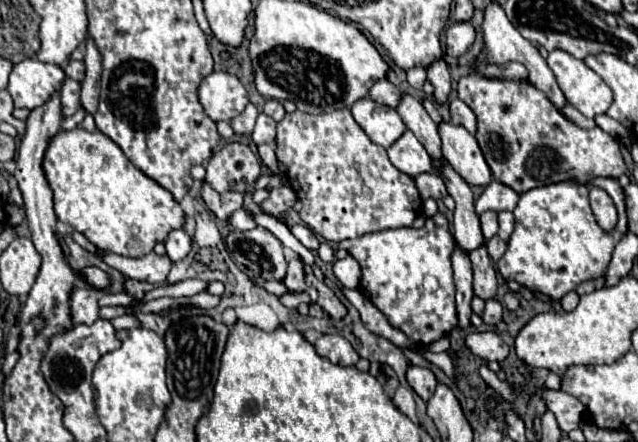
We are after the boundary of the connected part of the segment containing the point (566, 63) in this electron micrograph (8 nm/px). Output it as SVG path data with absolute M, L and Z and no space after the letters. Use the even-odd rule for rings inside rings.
M554 49L546 61L568 103L574 105L584 117L592 119L608 111L612 105L612 91L598 73L582 63L582 59L576 59L562 49Z

